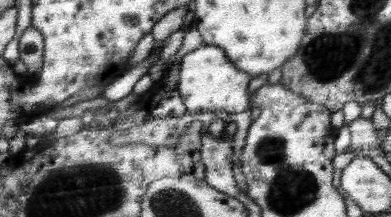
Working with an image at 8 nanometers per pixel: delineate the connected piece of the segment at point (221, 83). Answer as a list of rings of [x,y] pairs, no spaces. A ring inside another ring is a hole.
[[[202,43],[199,48],[187,53],[180,64],[177,91],[187,112],[227,111],[228,114],[236,114],[249,109],[251,95],[247,85],[252,77],[249,73],[240,71],[222,47]]]

